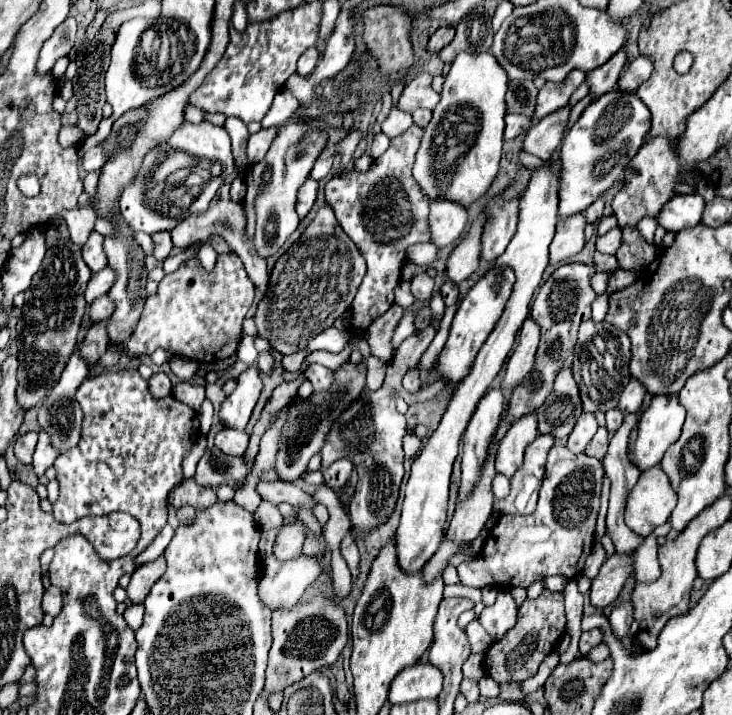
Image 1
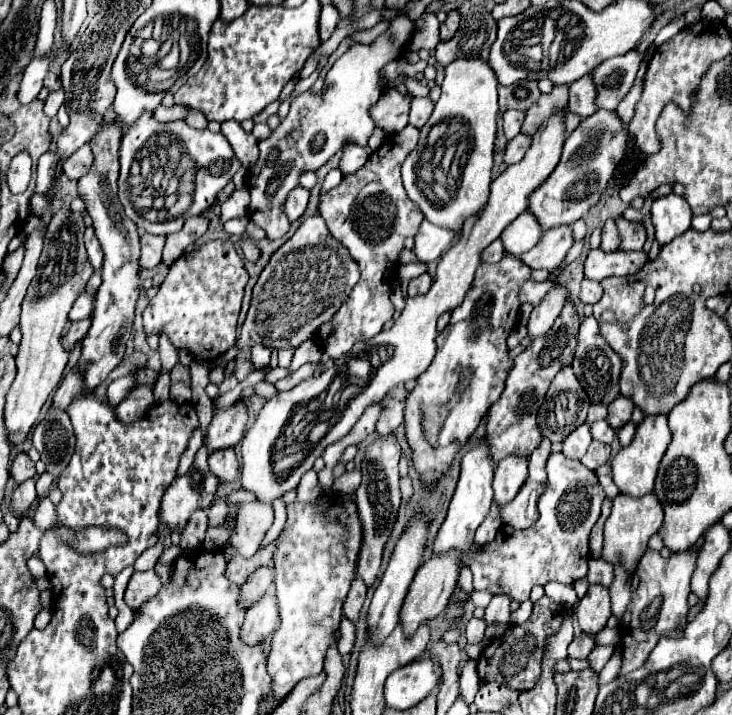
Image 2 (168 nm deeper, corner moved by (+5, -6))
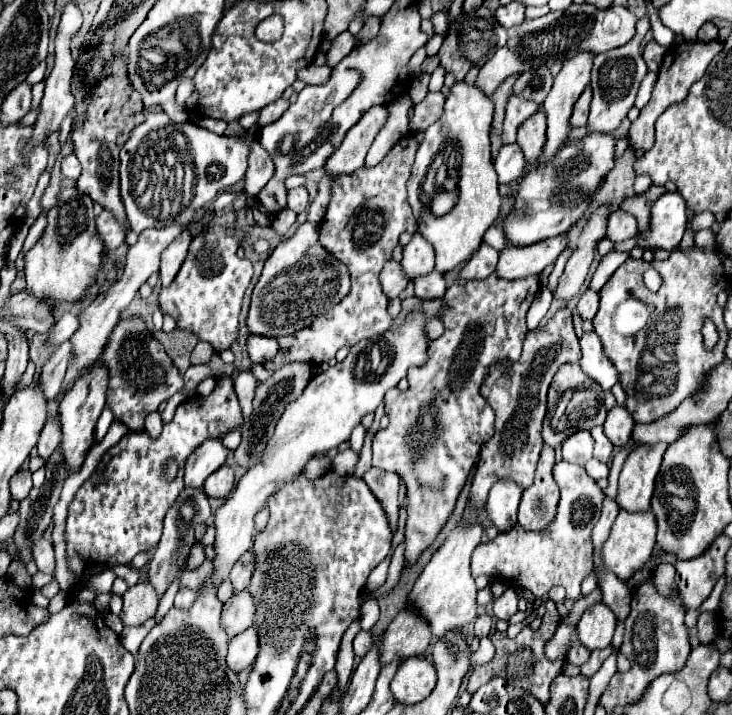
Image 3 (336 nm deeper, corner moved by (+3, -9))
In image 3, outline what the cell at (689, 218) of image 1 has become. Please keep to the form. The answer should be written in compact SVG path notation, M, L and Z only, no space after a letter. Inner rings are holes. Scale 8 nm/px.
M665 192L651 208L651 226L643 234L649 248L673 250L687 228L687 204L681 194Z

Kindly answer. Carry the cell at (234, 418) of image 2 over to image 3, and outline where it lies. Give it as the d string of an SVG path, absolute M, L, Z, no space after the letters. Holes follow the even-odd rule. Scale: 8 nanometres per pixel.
M209 438L191 454L185 462L185 484L193 488L201 488L205 478L213 474L219 466L225 464L229 450L223 446L221 438Z

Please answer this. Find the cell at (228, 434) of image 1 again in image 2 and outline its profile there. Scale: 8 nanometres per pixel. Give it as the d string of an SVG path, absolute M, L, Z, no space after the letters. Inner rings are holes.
M233 449L217 451L209 455L209 469L221 483L231 483L239 475L239 461L235 457Z

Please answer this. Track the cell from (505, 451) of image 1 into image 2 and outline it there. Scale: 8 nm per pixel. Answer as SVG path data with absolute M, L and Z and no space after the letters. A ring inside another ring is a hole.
M509 455L509 459L501 459L495 465L493 475L495 503L505 505L513 501L525 479L527 479L527 459L517 459L513 455Z

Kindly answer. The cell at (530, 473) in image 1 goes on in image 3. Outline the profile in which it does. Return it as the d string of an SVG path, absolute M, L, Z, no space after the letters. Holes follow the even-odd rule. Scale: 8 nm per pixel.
M543 446L541 458L535 470L535 482L523 492L519 504L519 526L525 530L545 530L555 516L559 502L559 488L551 476L555 464L555 454L551 446Z

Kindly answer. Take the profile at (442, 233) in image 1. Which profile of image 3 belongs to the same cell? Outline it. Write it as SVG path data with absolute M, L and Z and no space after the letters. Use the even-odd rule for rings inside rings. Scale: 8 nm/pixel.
M417 232L413 234L411 242L403 248L403 260L401 266L405 274L413 280L417 276L425 276L433 272L435 266L435 250L431 250L431 244Z

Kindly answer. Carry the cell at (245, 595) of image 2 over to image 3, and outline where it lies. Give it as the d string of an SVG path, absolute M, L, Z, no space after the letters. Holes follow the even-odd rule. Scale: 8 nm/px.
M241 590L241 592L233 594L223 606L221 620L223 620L223 626L229 634L229 638L247 630L255 622L255 602L251 598L251 592Z

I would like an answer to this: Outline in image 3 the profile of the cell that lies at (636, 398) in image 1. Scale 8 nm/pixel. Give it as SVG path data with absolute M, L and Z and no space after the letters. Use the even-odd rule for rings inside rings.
M613 406L607 412L607 420L603 424L605 428L605 436L615 444L615 446L625 446L631 438L631 430L633 430L633 418L631 414L623 408L623 406Z

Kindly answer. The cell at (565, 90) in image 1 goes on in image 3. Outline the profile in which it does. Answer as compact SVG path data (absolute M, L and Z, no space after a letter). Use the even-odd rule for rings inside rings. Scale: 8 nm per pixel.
M539 108L531 118L527 118L519 126L517 144L523 148L527 162L533 162L541 154L543 144L545 144L545 128L547 128L547 124L545 124L543 108Z

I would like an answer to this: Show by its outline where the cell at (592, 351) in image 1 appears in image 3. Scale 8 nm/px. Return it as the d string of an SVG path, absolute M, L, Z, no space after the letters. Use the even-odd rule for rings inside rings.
M593 330L585 332L581 336L581 350L583 350L583 356L581 356L581 362L579 362L581 370L589 378L593 378L605 392L611 390L619 382L617 368L605 356L601 340L599 340L599 336Z

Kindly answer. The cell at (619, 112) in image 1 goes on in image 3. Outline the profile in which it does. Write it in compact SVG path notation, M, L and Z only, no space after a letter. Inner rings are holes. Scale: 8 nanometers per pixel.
M589 132L583 140L569 140L549 166L531 172L519 184L515 208L503 220L503 230L509 244L527 246L551 236L565 234L585 216L589 204L593 202L597 190L601 188L605 176L609 174L609 170L613 170L613 166L615 138L611 134Z

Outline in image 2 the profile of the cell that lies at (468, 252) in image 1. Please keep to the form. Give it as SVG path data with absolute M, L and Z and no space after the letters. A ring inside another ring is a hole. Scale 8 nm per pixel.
M567 107L545 119L541 129L533 135L525 157L519 163L509 165L491 183L487 207L479 217L465 223L457 243L441 257L431 289L425 295L407 297L401 319L397 319L391 329L359 341L349 353L335 359L321 377L309 377L263 405L241 443L241 487L253 493L259 503L273 503L287 491L297 489L303 473L313 467L315 459L321 457L325 447L347 435L369 405L379 403L395 385L417 379L429 367L437 351L437 319L445 311L453 311L457 305L461 305L475 277L475 269L481 263L481 251L495 241L501 231L517 219L517 215L527 211L527 197L557 167L565 143L565 111Z

